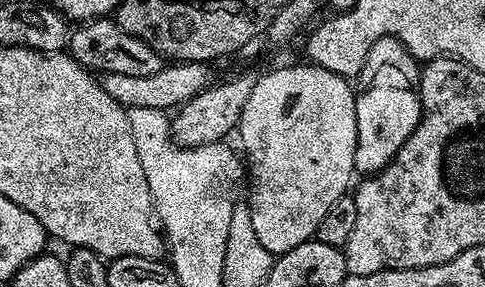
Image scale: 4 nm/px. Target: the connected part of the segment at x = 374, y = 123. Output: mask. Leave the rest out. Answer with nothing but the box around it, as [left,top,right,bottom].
[354,38,422,174]

